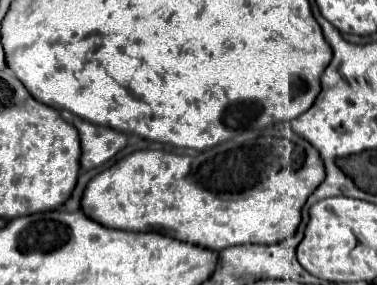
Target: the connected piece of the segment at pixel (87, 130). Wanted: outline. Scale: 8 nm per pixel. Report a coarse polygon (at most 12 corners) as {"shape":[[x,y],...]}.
{"shape":[[74,118],[80,168],[92,170],[126,146],[126,134]]}

